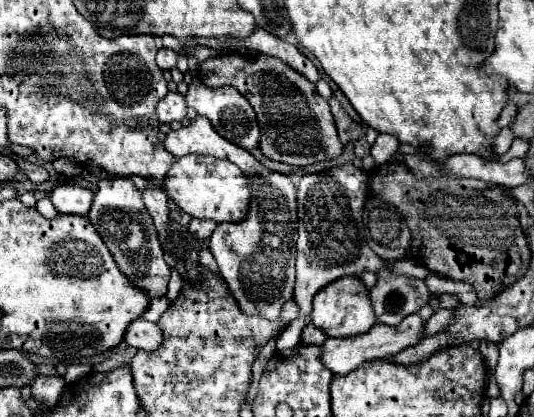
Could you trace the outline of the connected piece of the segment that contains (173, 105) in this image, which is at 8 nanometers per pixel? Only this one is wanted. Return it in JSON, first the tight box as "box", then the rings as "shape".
{"box":[156,91,186,123],"shape":[[[172,91],[156,105],[156,117],[160,123],[174,123],[186,117],[186,101],[180,93]]]}

